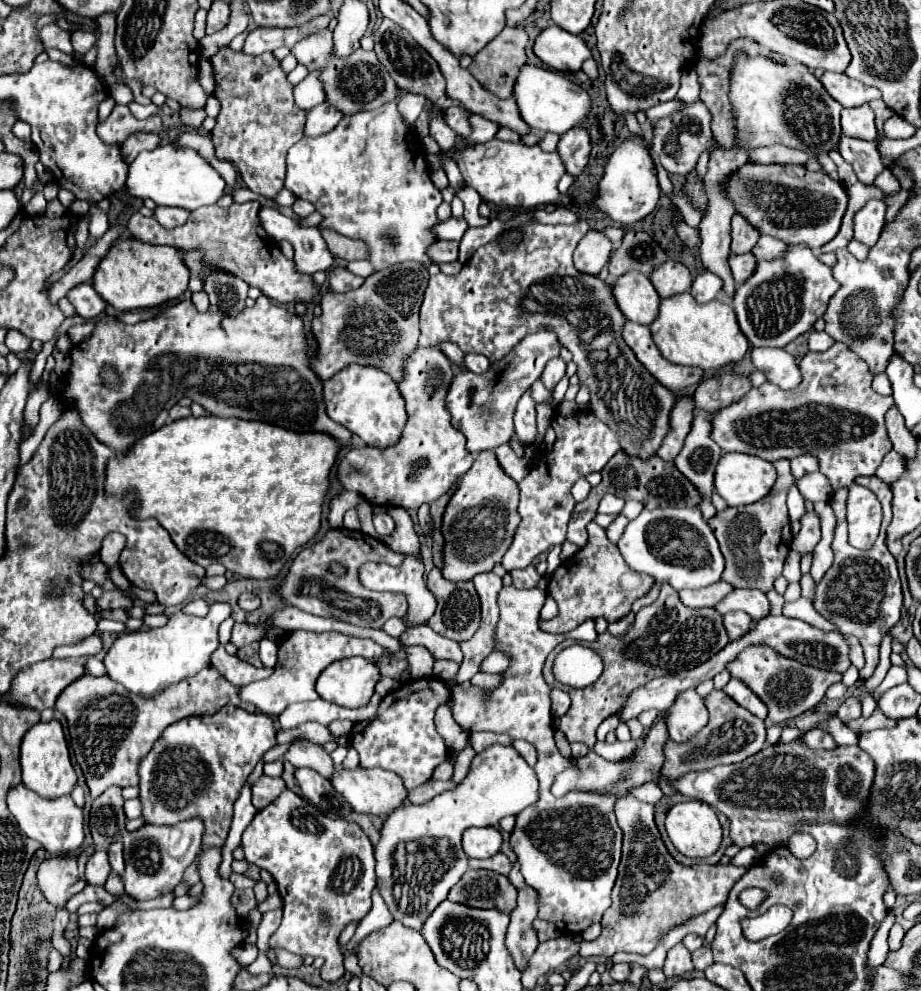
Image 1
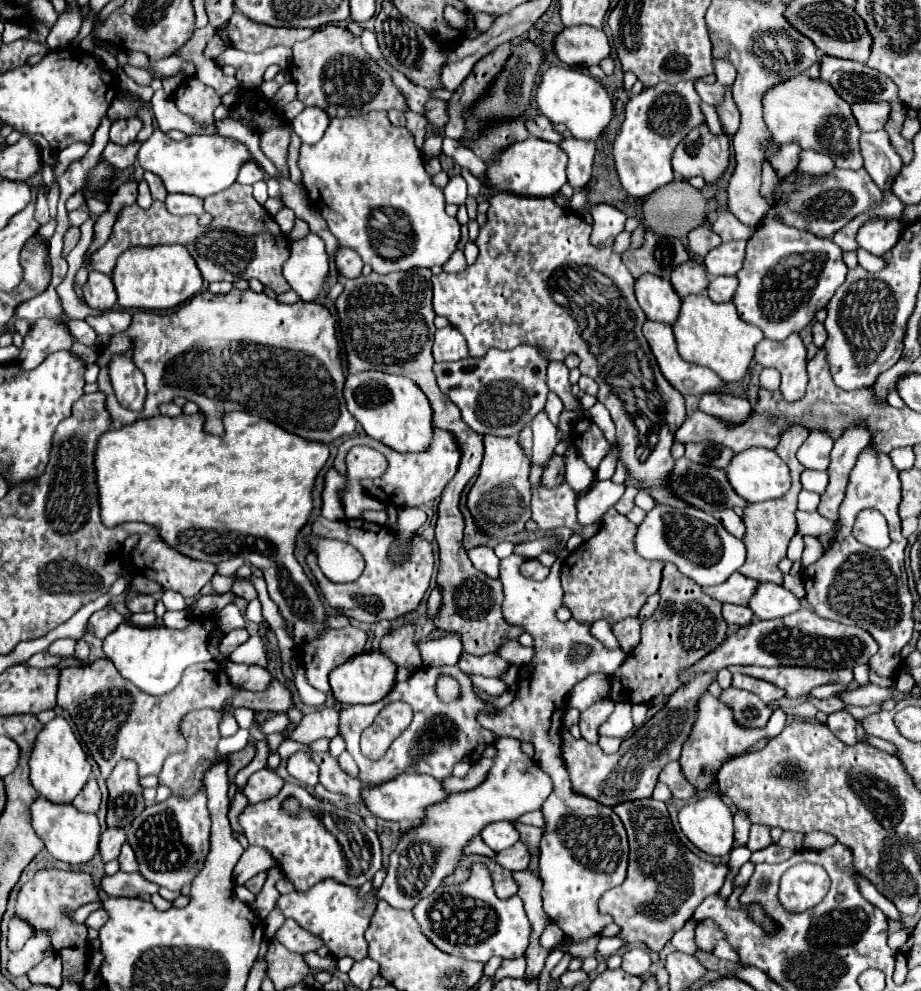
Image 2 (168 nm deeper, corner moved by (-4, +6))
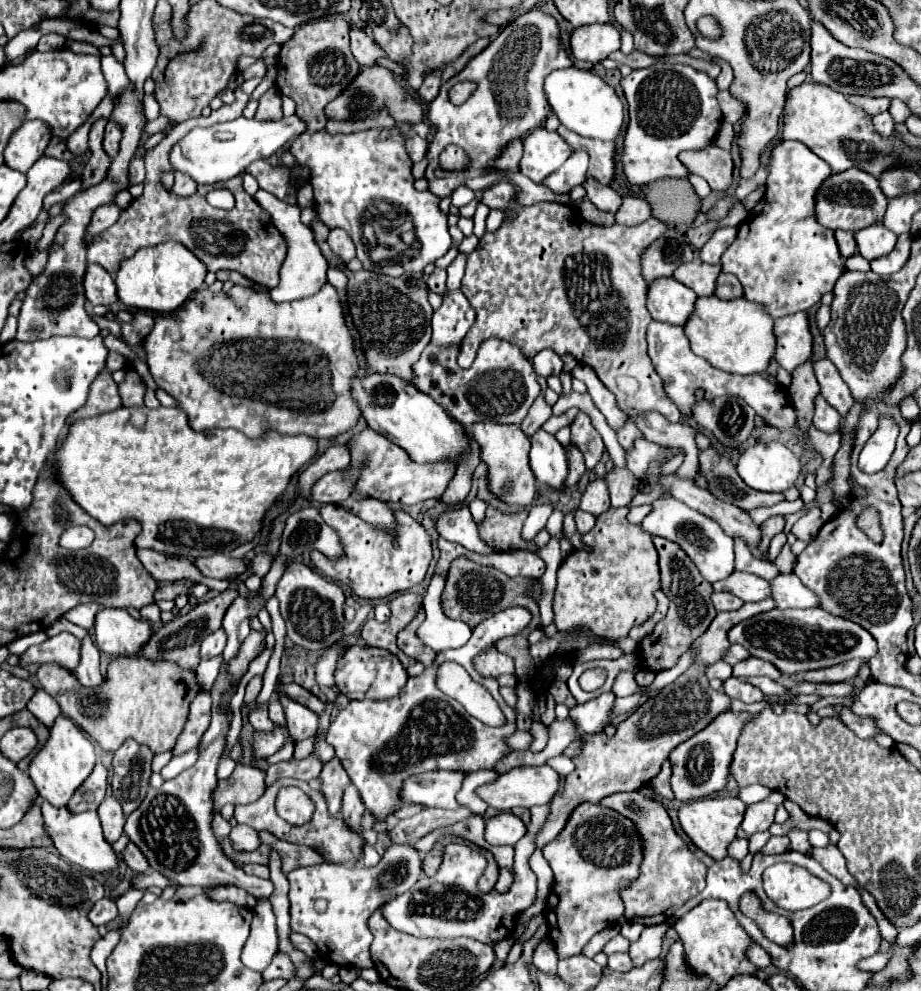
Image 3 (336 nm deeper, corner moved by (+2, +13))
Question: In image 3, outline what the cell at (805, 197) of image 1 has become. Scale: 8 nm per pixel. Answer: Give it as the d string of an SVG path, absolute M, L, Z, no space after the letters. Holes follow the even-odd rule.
M847 169L843 173L831 175L823 187L819 189L819 197L817 197L817 205L815 205L815 213L821 225L829 227L829 229L847 229L847 231L859 231L865 229L873 223L879 223L885 215L889 199L885 197L885 193L881 193L879 181L861 171L861 169Z

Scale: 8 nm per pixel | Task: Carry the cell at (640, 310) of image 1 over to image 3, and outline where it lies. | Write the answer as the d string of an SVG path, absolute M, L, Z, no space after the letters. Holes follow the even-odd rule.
M663 277L651 283L647 295L647 309L655 321L685 325L695 309L697 293L693 289L681 285L673 277Z

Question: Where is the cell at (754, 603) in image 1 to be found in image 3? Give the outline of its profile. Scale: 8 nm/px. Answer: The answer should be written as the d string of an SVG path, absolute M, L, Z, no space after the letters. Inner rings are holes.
M779 573L773 581L773 599L777 601L777 609L811 609L819 605L819 597L817 593L813 593L811 589L807 589L801 579L793 573Z

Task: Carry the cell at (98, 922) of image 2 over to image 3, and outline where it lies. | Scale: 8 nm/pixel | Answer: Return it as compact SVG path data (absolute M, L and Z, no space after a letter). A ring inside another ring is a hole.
M103 897L101 901L97 901L89 913L89 919L95 927L107 925L109 921L113 921L117 917L117 905L111 897Z

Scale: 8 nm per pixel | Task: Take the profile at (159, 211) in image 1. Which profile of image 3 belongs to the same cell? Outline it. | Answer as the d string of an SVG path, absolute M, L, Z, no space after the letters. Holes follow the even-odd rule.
M175 173L175 185L171 191L181 197L189 197L197 191L197 183L191 177L185 177L185 173Z

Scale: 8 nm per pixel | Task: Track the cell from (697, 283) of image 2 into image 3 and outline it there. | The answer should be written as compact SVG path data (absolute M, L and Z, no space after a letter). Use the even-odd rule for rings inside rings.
M695 257L693 261L679 265L673 277L683 285L691 287L699 297L703 297L703 295L715 295L715 281L719 273L721 273L719 265L709 265L703 263L699 257Z

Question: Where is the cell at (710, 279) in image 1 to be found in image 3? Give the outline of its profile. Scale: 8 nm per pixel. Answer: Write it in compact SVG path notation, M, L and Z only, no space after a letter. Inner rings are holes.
M721 273L719 279L717 279L717 291L715 295L719 299L737 299L737 297L743 297L743 289L741 289L741 283L737 281L737 277L729 275L729 273Z

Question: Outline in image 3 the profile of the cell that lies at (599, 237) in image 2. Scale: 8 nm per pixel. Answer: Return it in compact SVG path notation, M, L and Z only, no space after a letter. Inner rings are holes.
M589 177L583 187L585 187L585 191L587 191L587 199L589 199L595 207L599 207L601 211L615 213L615 211L619 209L621 197L619 197L619 193L613 191L611 187L599 183L599 181L593 179L593 177Z

